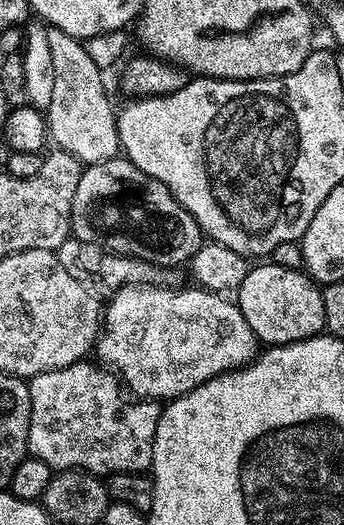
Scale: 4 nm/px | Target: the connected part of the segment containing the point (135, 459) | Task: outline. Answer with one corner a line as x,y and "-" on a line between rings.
88,363
71,364
28,380
30,434
27,451
42,458
42,462
54,470
78,468
81,472
93,472
101,478
112,476
115,472
147,473
152,466
154,434
158,430
161,405
147,398
136,398
131,401
133,404
128,404
129,397
115,371

